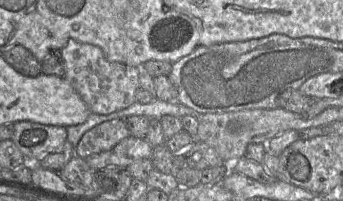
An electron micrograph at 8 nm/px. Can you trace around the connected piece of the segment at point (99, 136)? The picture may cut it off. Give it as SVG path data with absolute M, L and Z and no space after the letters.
M123 119L102 122L83 134L75 147L75 155L86 158L92 154L108 151L129 136L129 130Z

